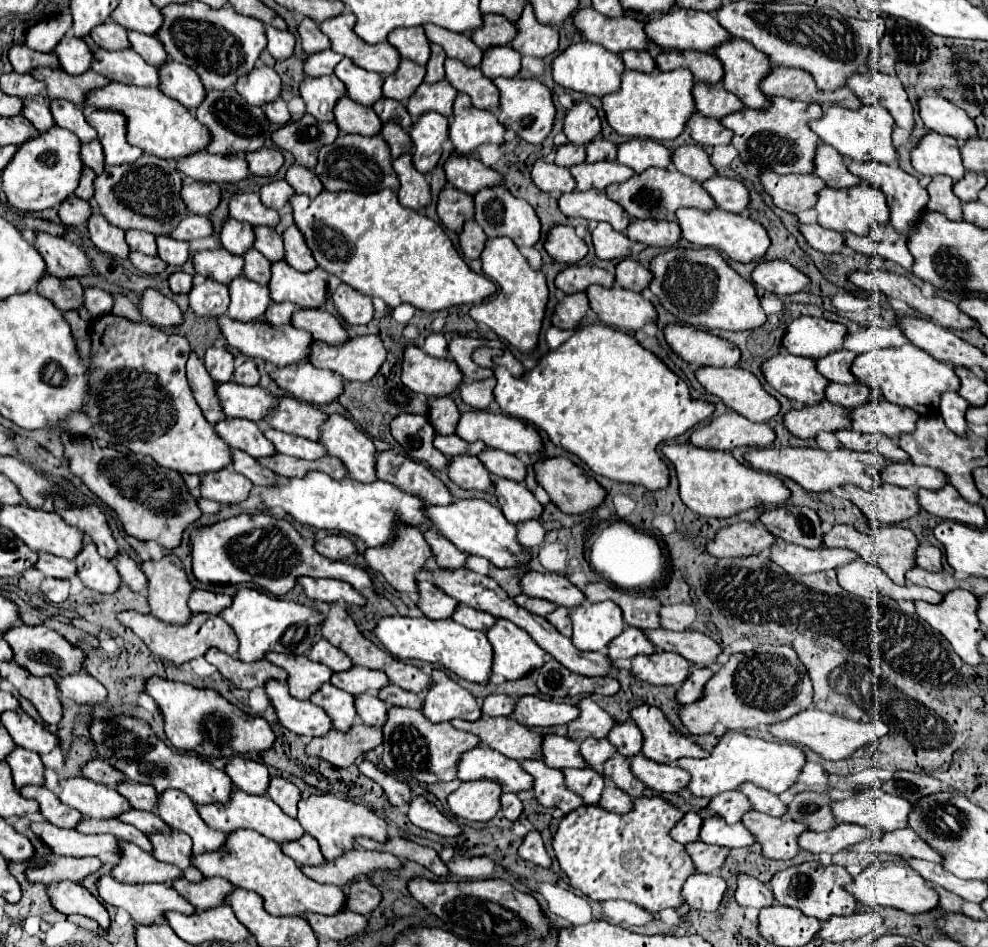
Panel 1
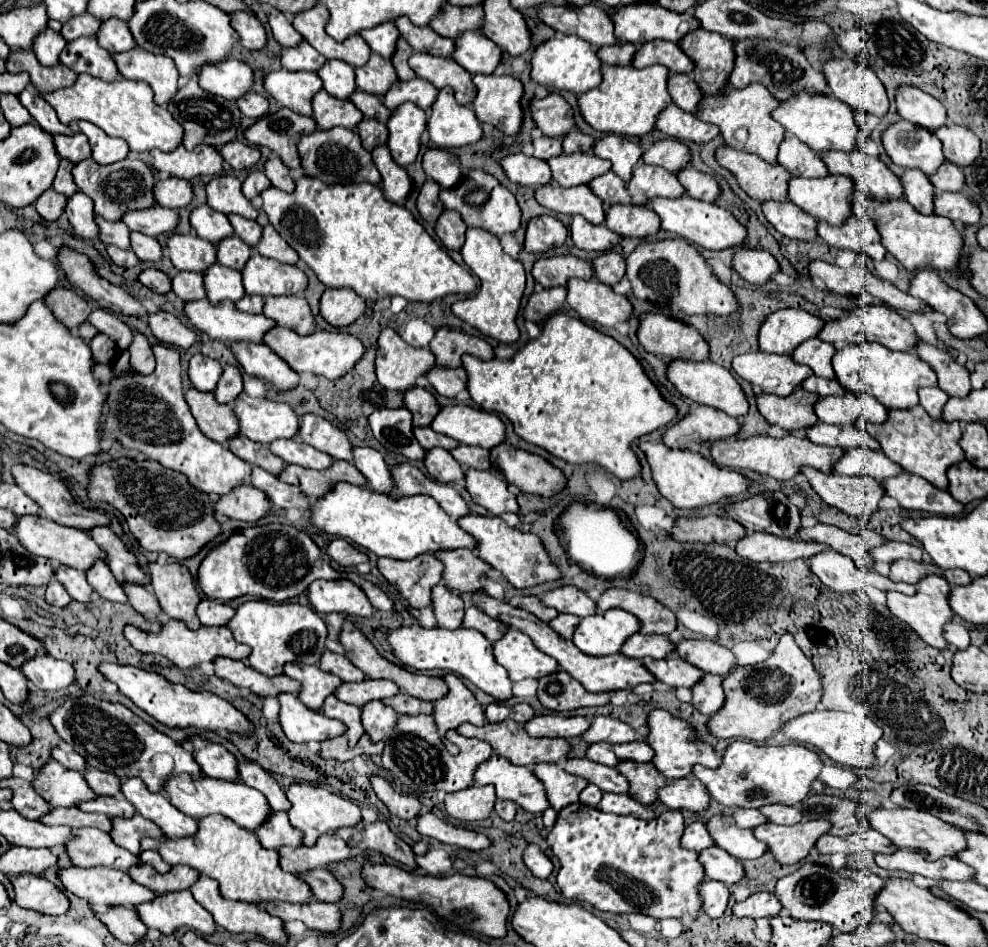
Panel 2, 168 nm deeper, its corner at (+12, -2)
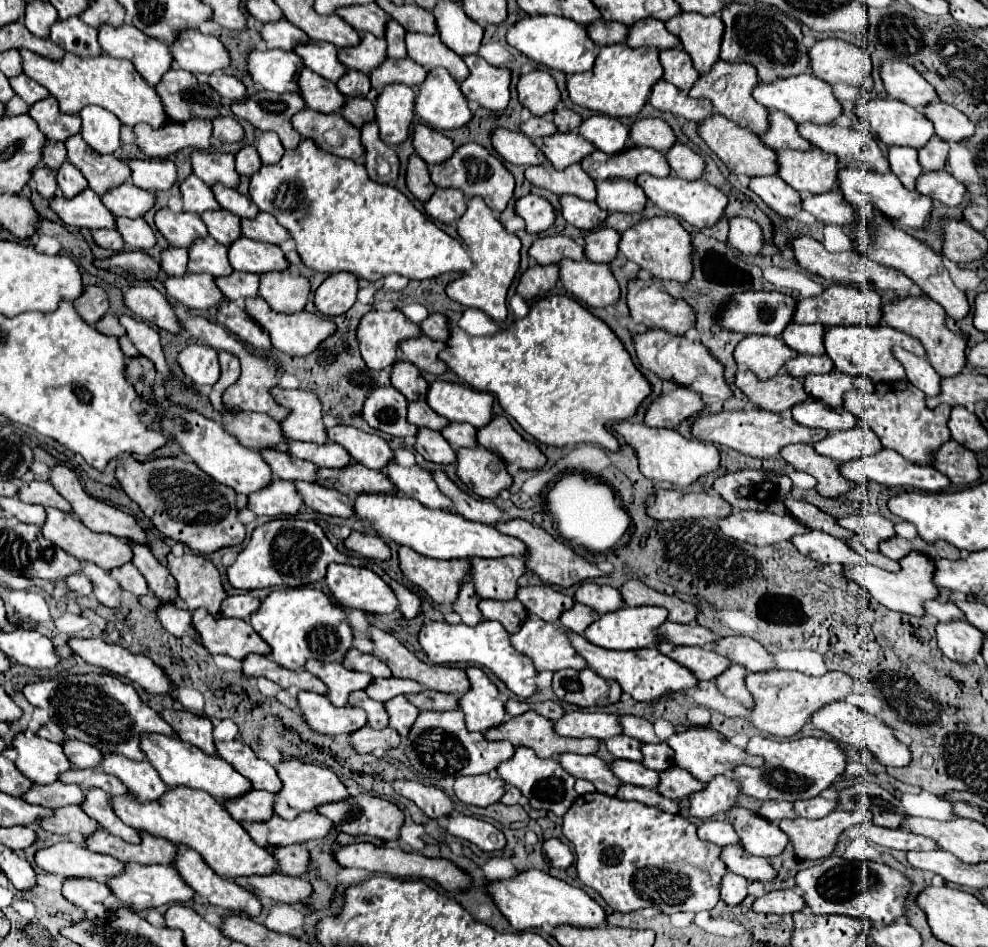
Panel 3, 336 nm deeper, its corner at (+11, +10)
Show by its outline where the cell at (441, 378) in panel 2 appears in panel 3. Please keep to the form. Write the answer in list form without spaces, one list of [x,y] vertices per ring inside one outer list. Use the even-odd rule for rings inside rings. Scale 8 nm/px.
[[[417,336],[417,338],[407,338],[399,344],[399,350],[405,354],[405,358],[417,366],[423,372],[429,374],[443,374],[447,366],[439,360],[439,350],[443,350],[443,342],[433,342],[427,336]]]

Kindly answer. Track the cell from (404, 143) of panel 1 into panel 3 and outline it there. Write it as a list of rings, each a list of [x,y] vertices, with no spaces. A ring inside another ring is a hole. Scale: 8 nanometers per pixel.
[[[351,98],[343,104],[341,116],[347,122],[351,122],[353,126],[359,128],[365,122],[371,122],[375,118],[375,110],[373,110],[373,104],[367,98]]]

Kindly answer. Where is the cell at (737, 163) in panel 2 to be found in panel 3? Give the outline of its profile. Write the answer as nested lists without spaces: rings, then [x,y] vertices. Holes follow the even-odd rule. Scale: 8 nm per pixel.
[[[713,114],[697,124],[697,134],[705,140],[705,144],[719,156],[719,160],[737,176],[769,176],[777,174],[777,162],[773,162],[773,150],[767,148],[757,134],[749,128],[737,126],[727,120],[723,114]]]

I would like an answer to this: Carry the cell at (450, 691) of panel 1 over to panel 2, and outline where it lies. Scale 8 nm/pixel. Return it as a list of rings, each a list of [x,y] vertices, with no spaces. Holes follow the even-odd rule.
[[[444,674],[442,680],[448,686],[446,696],[434,702],[434,722],[440,734],[444,734],[450,728],[458,728],[464,722],[470,722],[474,726],[482,726],[484,720],[484,708],[476,702],[474,694],[462,684],[462,680],[454,674]]]

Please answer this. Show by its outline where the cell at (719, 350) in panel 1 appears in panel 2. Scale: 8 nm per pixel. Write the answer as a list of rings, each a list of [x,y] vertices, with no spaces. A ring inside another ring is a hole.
[[[644,314],[640,318],[638,326],[638,340],[640,344],[656,356],[662,356],[664,360],[692,360],[692,362],[706,362],[710,358],[710,346],[708,342],[688,324],[674,320],[664,314]]]

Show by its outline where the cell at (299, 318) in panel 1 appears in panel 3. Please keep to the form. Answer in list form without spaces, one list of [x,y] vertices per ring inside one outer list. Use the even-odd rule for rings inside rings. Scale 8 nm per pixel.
[[[291,270],[265,272],[259,276],[259,296],[277,312],[301,312],[309,298],[309,290],[309,280]]]

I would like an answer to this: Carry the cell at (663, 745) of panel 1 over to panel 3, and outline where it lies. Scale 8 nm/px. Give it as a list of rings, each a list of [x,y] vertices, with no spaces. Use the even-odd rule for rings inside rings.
[[[695,728],[695,730],[685,730],[677,732],[669,738],[669,746],[675,750],[675,764],[691,772],[695,778],[699,778],[703,784],[711,782],[719,774],[731,772],[735,766],[763,766],[761,756],[751,756],[745,750],[733,746],[725,736],[711,728]]]

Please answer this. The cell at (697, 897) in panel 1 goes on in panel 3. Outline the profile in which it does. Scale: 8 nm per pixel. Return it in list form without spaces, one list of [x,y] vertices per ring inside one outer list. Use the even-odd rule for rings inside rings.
[[[727,872],[723,878],[723,884],[721,884],[721,900],[727,902],[729,906],[741,904],[747,898],[747,886],[749,886],[749,880],[745,880],[733,872]]]

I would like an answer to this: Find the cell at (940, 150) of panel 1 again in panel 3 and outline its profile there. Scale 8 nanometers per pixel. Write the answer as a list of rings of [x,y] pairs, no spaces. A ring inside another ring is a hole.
[[[889,96],[861,100],[857,104],[857,116],[867,120],[871,130],[887,146],[913,146],[913,148],[919,148],[919,146],[925,146],[925,142],[929,142],[929,138],[935,134],[933,124],[925,118],[925,114],[921,110],[915,110],[913,106],[907,106],[905,102],[893,100]]]

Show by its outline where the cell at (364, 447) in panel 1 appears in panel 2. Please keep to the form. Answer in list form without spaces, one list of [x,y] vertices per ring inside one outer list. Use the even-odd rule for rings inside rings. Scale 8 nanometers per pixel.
[[[352,446],[352,464],[358,468],[358,472],[366,478],[366,488],[368,490],[384,490],[386,494],[394,492],[390,474],[388,474],[388,464],[384,462],[382,454],[374,448],[360,448]]]

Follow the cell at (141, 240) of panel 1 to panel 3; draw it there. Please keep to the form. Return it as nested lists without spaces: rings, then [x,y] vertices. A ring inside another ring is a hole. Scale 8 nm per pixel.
[[[83,190],[75,198],[55,196],[49,202],[51,210],[61,218],[65,226],[75,228],[115,228],[115,216],[101,204],[101,198],[91,190]]]

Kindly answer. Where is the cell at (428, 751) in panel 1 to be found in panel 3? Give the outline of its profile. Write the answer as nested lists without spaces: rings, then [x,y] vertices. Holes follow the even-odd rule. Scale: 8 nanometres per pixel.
[[[461,710],[421,712],[409,732],[409,738],[405,740],[405,754],[417,774],[431,778],[437,770],[437,778],[445,778],[493,772],[501,762],[515,754],[515,746],[511,742],[489,742],[483,734],[469,732],[465,726],[465,714]]]

